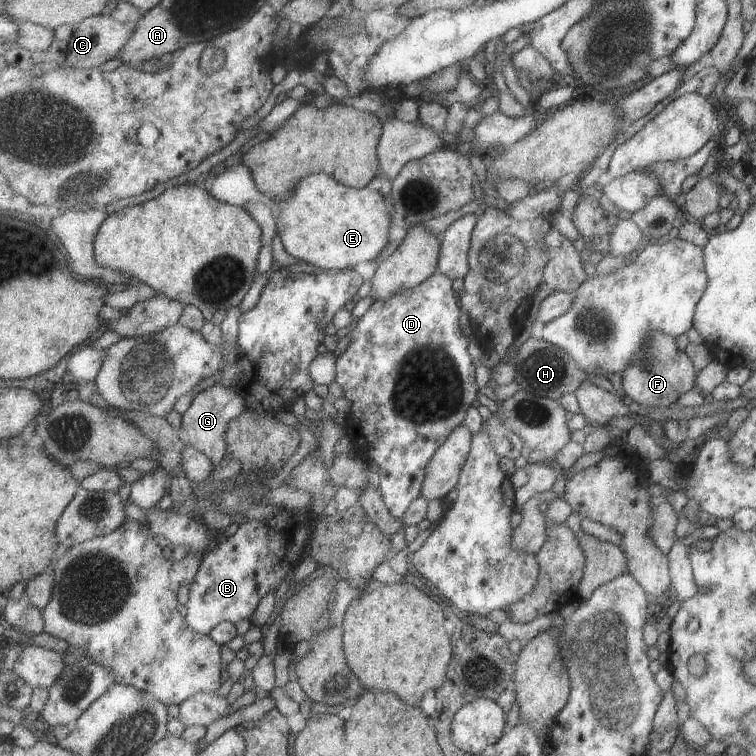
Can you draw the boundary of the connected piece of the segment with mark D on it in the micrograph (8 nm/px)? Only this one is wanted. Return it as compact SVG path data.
M433 273L432 277L429 277L424 283L418 284L415 288L400 292L389 298L389 300L379 299L374 301L369 310L361 318L354 321L353 330L351 331L351 346L336 360L336 381L343 388L344 397L351 404L349 418L346 418L345 433L347 433L346 436L349 437L352 447L351 450L346 450L346 452L353 455L354 458L373 460L378 465L379 488L391 514L398 519L403 519L411 503L422 496L428 464L441 443L463 422L465 411L471 406L471 402L475 400L475 394L477 394L477 384L473 380L473 374L471 376L445 376L445 374L451 374L451 372L453 374L469 374L469 370L473 370L473 361L467 352L467 342L470 340L467 340L463 336L463 332L459 330L459 316L461 314L459 314L459 306L457 306L453 288L451 288L451 279L448 276Z

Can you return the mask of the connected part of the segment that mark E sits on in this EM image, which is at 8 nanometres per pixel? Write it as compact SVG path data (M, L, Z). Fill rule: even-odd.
M326 172L307 176L305 180L301 179L301 184L297 184L291 199L275 202L280 209L279 217L276 220L283 247L288 254L299 261L311 263L323 271L353 269L353 266L357 266L359 262L375 260L383 252L383 248L389 244L392 211L387 212L385 197L377 190L376 185L365 188L345 186Z

